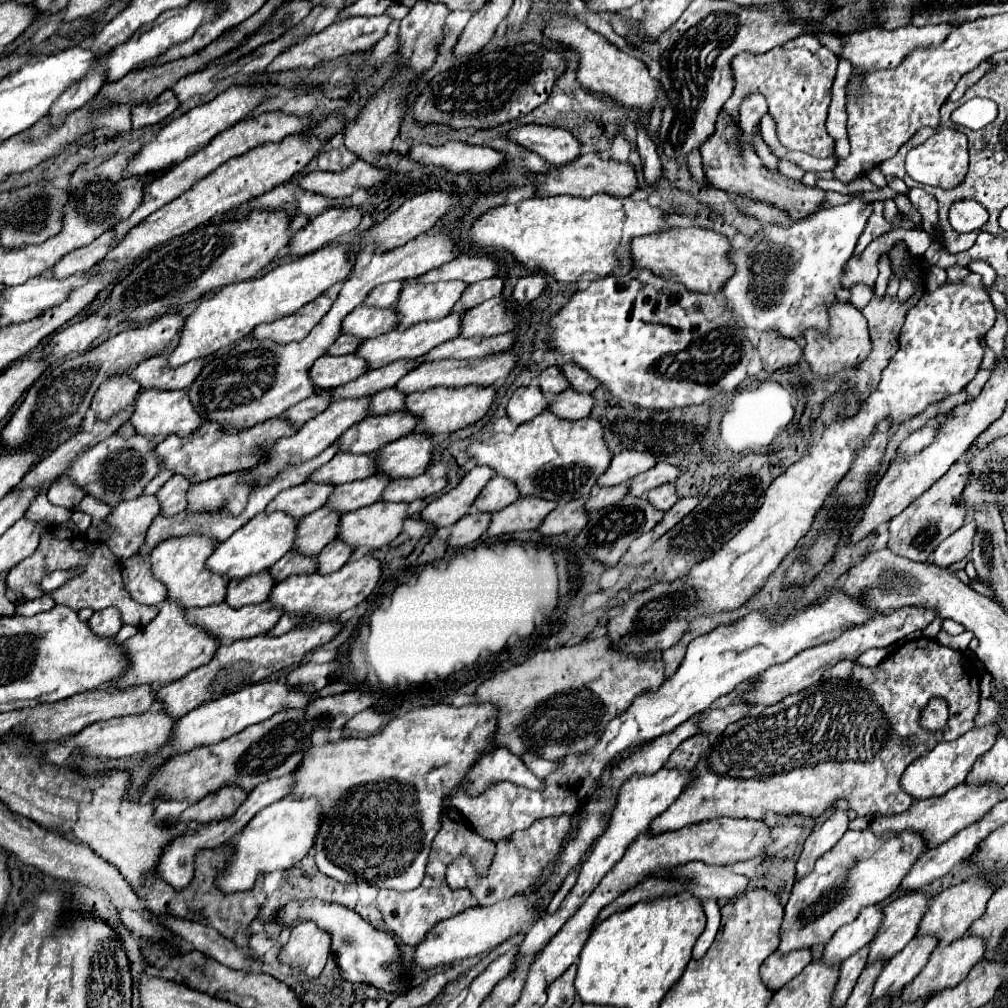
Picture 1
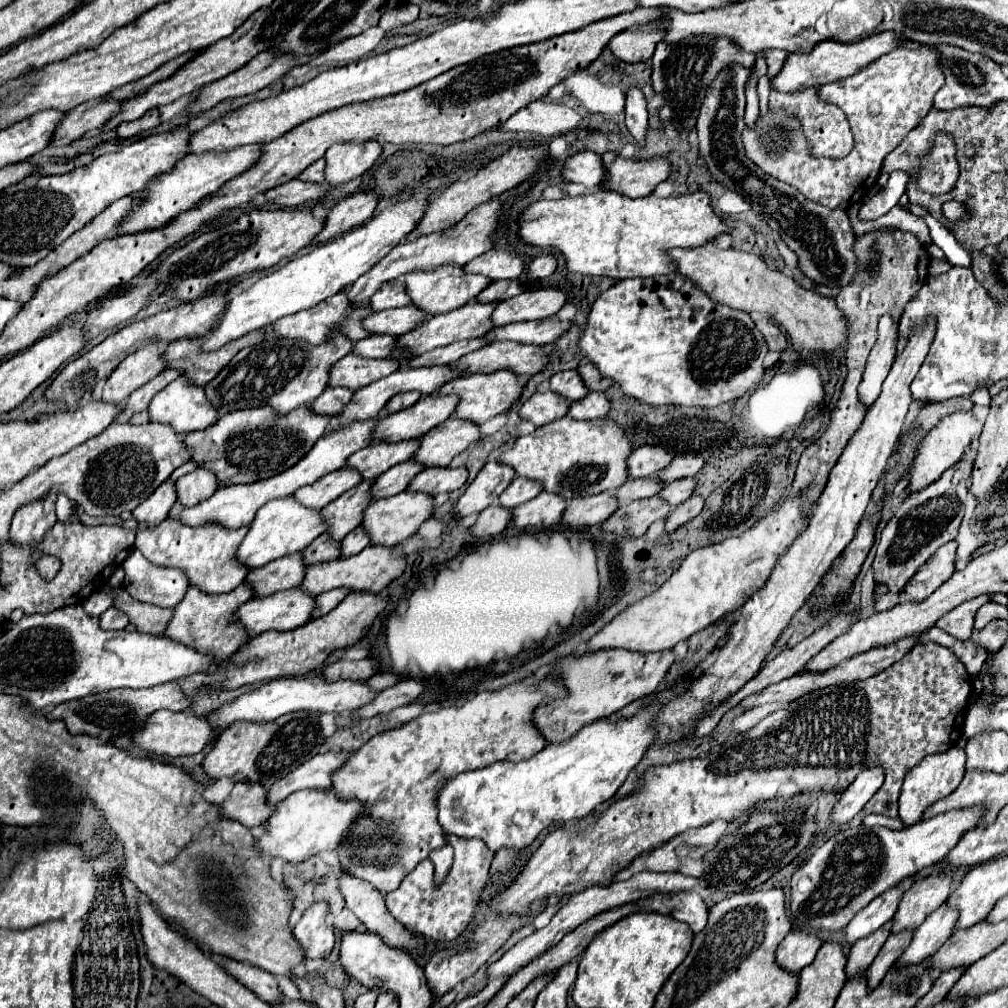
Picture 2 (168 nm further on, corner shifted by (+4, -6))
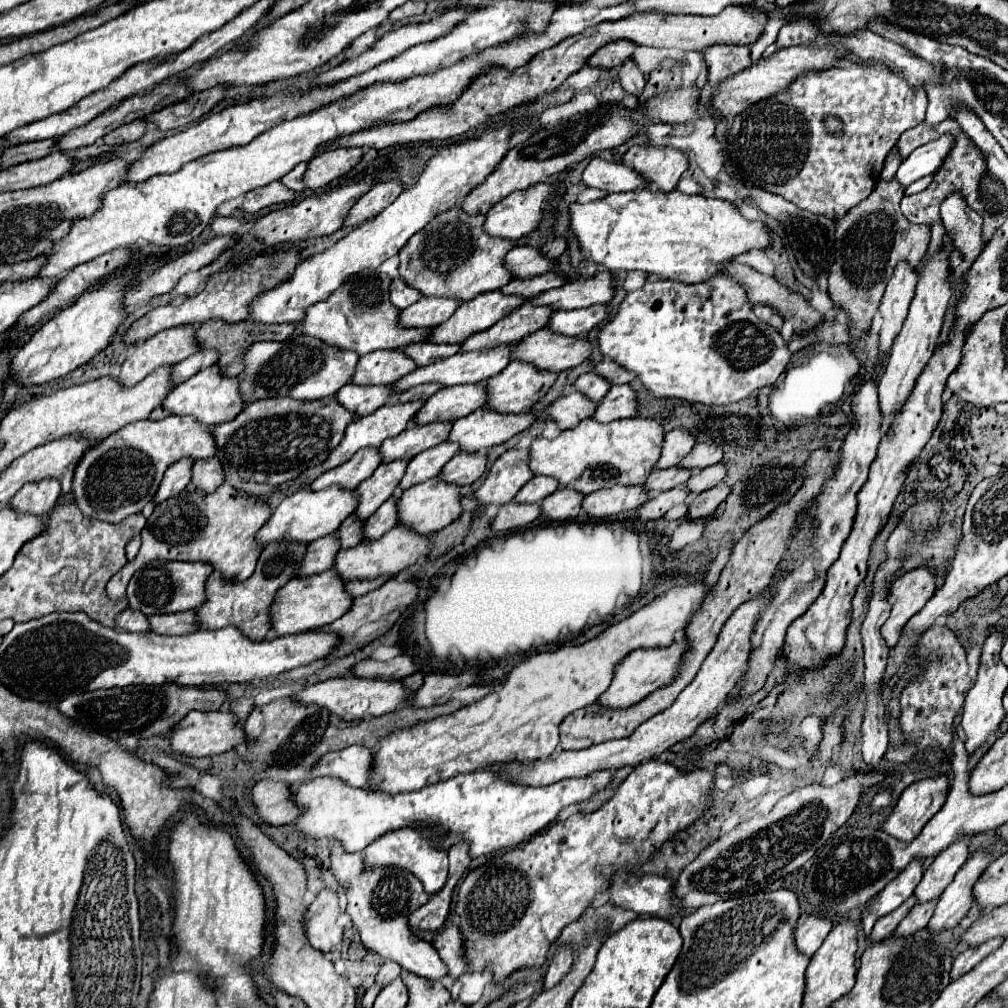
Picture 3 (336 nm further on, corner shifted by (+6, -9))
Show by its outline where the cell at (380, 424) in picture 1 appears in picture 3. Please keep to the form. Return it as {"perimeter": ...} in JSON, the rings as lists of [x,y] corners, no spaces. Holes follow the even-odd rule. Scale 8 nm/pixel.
{"perimeter":[[[458,384],[448,386],[434,394],[416,416],[418,424],[428,422],[442,422],[442,420],[458,420],[462,416],[468,416],[470,412],[478,410],[488,402],[486,384]]]}

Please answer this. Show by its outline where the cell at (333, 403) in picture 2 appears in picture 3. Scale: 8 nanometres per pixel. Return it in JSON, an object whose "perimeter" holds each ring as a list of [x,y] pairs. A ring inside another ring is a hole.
{"perimeter":[[[346,384],[342,390],[338,390],[336,398],[342,406],[348,406],[348,410],[356,412],[358,416],[368,416],[374,410],[382,408],[396,396],[394,384],[386,386],[358,386],[358,384]]]}

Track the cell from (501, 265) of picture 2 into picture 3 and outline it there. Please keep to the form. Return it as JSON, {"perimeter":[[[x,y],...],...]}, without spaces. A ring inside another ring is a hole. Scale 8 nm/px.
{"perimeter":[[[516,246],[506,254],[506,268],[514,272],[516,278],[530,278],[538,274],[546,274],[556,266],[556,260],[546,258],[538,248],[532,246]]]}

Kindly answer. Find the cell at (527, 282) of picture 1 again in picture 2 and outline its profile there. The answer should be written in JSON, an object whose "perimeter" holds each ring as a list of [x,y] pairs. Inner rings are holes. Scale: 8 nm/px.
{"perimeter":[[[542,255],[538,259],[532,261],[532,265],[526,271],[526,279],[528,281],[538,281],[538,279],[546,279],[554,273],[556,269],[556,259],[554,255]]]}

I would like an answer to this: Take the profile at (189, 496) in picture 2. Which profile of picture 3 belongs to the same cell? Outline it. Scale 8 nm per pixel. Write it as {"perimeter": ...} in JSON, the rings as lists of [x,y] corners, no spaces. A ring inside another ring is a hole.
{"perimeter":[[[204,458],[196,460],[192,468],[192,484],[206,490],[214,492],[220,484],[224,482],[224,470],[218,458]]]}

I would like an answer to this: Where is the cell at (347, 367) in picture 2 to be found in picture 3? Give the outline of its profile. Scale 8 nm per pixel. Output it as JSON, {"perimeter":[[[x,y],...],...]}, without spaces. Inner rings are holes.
{"perimeter":[[[376,350],[360,358],[354,384],[394,384],[414,372],[418,364],[398,350]]]}

